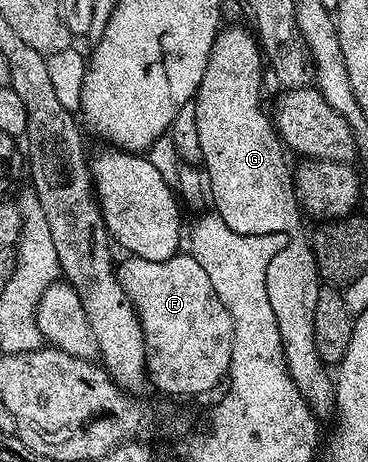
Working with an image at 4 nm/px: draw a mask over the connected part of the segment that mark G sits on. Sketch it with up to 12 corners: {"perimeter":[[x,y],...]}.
{"perimeter":[[219,30],[192,102],[213,210],[241,235],[304,219],[262,112],[264,56]]}

